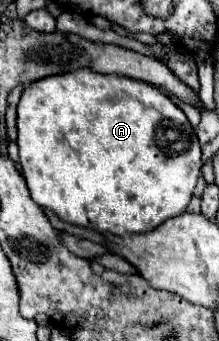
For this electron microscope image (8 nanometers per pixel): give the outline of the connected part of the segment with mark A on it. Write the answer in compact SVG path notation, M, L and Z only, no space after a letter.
M80 68L76 72L36 80L22 92L22 98L18 104L18 146L20 146L22 174L26 178L32 200L40 208L52 210L64 222L70 222L82 228L92 228L102 234L114 234L114 236L150 232L156 226L160 226L164 220L184 214L192 200L192 194L200 176L200 168L202 168L202 152L200 152L200 142L196 138L196 132L188 124L188 118L184 116L184 112L164 92L160 92L158 88L142 80L132 80L124 76L112 76L112 74L98 74L98 72L92 72L90 68Z

